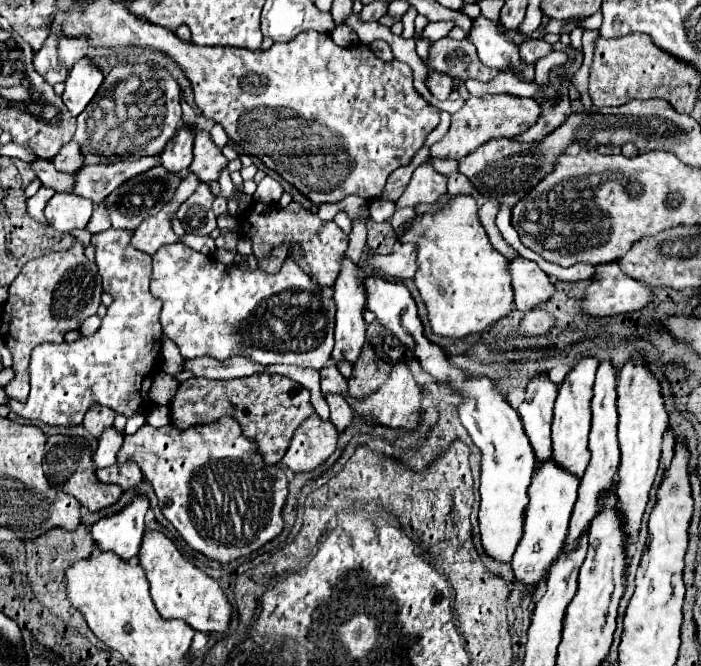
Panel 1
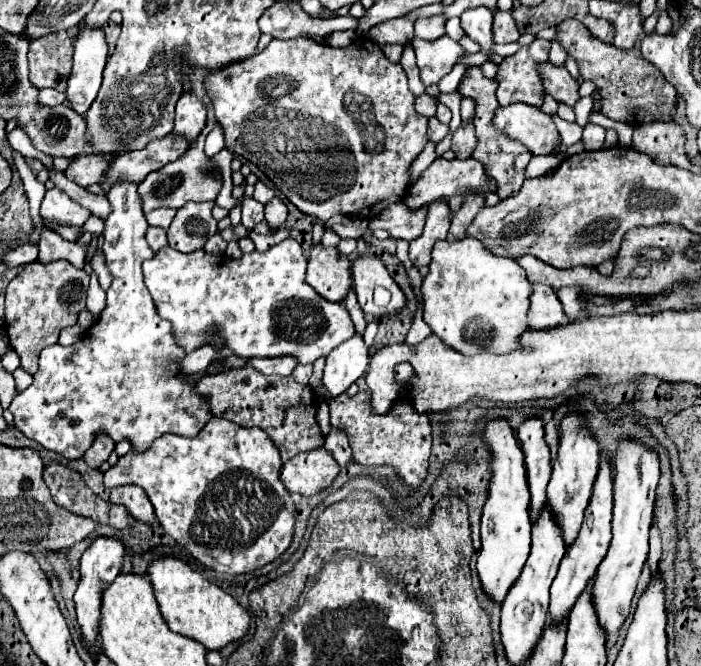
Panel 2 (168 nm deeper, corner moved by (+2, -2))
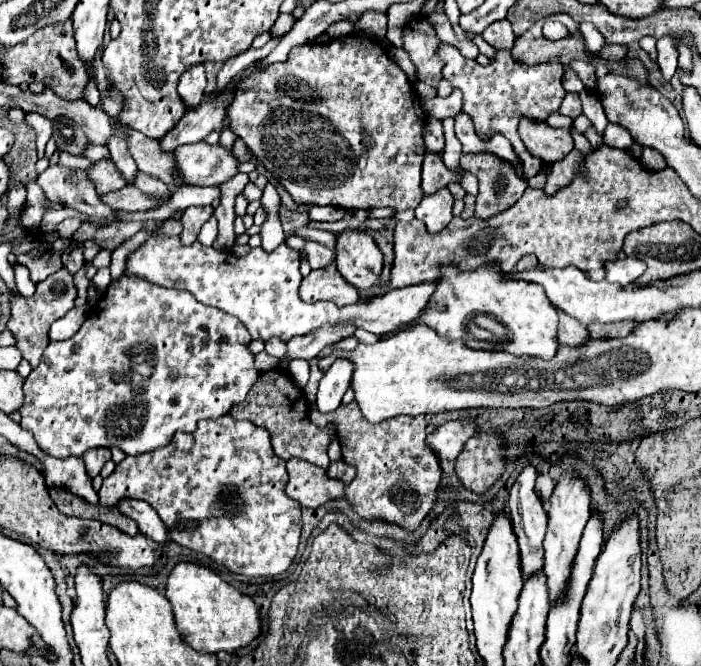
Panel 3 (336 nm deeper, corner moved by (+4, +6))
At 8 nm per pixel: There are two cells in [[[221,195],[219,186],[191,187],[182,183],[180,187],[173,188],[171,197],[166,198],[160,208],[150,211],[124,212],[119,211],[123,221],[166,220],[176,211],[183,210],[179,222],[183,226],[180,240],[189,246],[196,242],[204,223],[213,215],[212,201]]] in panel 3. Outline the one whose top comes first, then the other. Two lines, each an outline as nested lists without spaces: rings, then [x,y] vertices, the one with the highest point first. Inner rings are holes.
[[[182,183],[180,187],[173,188],[171,197],[166,198],[160,208],[150,211],[124,212],[119,211],[123,221],[141,220],[166,220],[176,211],[185,210],[191,206],[211,206],[212,201],[221,195],[219,186],[212,187],[191,187]]]
[[[191,206],[186,208],[179,222],[183,226],[183,231],[180,234],[180,240],[184,245],[189,246],[196,242],[198,235],[204,226],[204,223],[210,219],[213,215],[214,208],[213,206]]]

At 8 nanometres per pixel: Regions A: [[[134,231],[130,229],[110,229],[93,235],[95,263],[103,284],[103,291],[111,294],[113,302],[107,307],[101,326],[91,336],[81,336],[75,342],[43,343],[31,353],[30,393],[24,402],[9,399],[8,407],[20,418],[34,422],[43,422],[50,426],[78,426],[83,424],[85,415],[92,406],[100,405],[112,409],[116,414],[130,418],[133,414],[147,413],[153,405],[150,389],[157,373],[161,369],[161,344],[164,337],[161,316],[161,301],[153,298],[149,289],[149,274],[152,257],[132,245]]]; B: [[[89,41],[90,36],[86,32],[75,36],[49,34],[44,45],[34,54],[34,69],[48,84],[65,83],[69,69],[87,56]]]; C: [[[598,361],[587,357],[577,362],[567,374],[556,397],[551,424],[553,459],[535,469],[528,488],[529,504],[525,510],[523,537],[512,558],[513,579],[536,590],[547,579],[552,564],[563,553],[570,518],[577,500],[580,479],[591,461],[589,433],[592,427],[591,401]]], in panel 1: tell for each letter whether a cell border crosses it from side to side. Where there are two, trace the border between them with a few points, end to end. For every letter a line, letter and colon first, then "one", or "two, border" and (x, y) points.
A: one
B: two, border (59, 35), (58, 58), (68, 69)
C: two, border (551, 460), (565, 471), (579, 480)

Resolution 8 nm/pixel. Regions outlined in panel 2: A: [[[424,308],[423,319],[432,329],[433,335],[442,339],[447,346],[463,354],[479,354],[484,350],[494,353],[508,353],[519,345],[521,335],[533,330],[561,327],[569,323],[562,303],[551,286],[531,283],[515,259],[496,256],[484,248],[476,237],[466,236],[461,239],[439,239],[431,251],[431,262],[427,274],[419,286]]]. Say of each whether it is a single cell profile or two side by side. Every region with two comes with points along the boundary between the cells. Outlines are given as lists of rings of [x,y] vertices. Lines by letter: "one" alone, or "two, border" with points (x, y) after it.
A: two, border (531, 283), (528, 309), (526, 311), (526, 320), (530, 327)

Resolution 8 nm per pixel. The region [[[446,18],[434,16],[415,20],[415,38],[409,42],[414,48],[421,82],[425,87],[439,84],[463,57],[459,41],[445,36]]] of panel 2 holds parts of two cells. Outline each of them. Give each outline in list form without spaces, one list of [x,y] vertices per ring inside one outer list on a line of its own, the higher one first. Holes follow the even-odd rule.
[[[434,16],[431,18],[421,18],[415,20],[414,30],[415,37],[431,41],[440,38],[440,36],[445,35],[444,24],[446,18],[442,16]]]
[[[445,35],[431,41],[415,37],[409,43],[414,48],[419,75],[425,87],[439,84],[464,55],[459,41]]]

